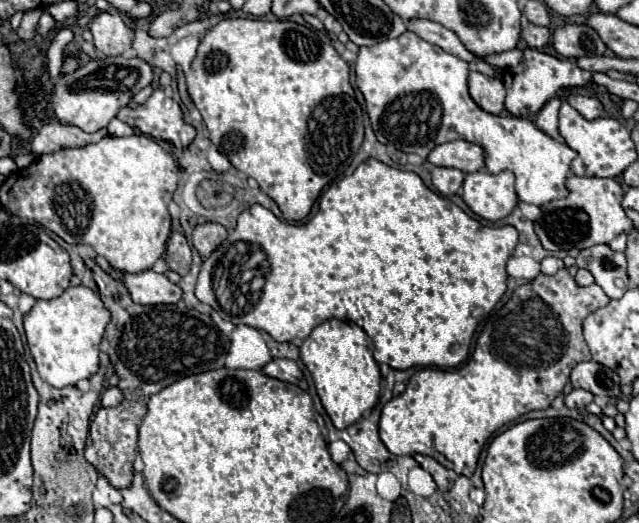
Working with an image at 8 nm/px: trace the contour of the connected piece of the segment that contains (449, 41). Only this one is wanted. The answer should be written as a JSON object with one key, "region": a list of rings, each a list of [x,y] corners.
{"region":[[[411,19],[407,23],[407,29],[413,31],[413,33],[417,33],[419,37],[423,37],[425,41],[435,43],[435,45],[443,47],[445,51],[461,57],[463,61],[473,61],[475,59],[475,55],[471,55],[463,47],[463,43],[457,39],[457,35],[453,31],[449,31],[447,27],[443,27],[443,25],[435,23],[435,21],[429,21],[429,19]]]}

